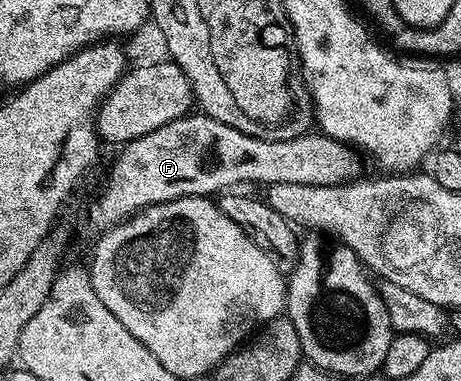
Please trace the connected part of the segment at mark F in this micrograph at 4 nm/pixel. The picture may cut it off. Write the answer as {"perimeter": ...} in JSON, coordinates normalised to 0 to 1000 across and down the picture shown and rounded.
{"perimeter":[[[412,294],[302,367],[284,367],[260,386],[254,417],[219,488],[219,501],[202,520],[193,541],[193,583],[226,609],[241,593],[273,583],[286,562],[321,541],[388,525],[406,514],[471,514],[499,493],[514,493],[521,478],[560,478],[566,493],[588,483],[683,483],[685,488],[735,488],[768,475],[783,446],[785,407],[768,386],[738,373],[694,346],[651,352],[631,367],[570,367],[562,357],[536,357],[484,315],[466,315],[443,294]]]}

